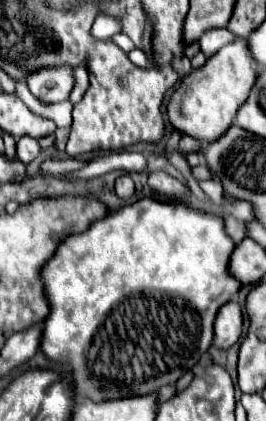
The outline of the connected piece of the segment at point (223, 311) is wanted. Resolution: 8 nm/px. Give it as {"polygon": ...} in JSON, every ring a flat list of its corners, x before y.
{"polygon":[[228,301,220,307,214,321,214,341,212,345,218,349,230,349,242,333,242,309,238,303]]}

